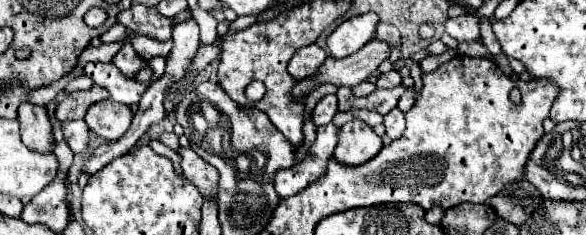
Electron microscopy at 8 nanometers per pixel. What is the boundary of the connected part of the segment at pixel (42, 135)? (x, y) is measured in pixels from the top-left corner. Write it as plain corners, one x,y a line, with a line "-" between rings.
20,103
18,123
20,123
22,141
26,147
42,153
54,151
52,125
44,107
32,105
32,103

